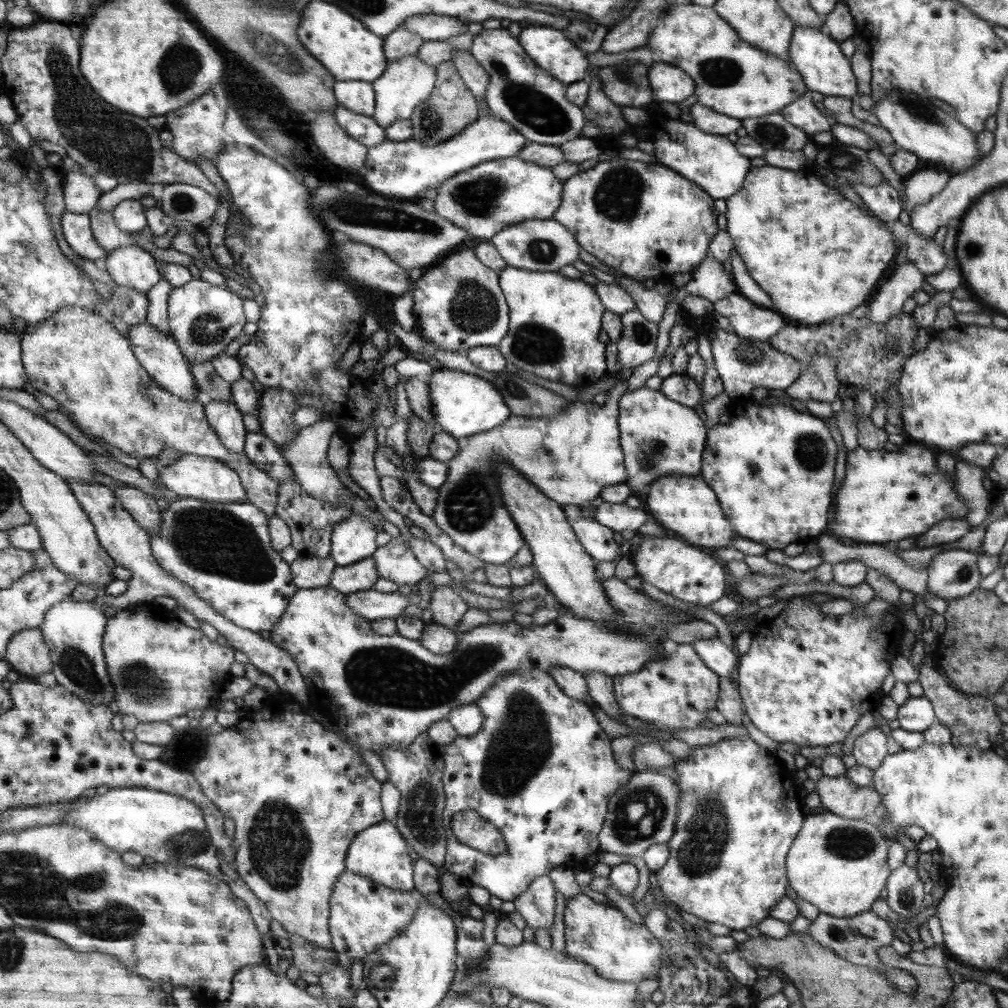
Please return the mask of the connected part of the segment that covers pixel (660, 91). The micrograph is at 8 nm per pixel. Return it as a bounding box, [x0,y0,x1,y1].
[648,61,697,104]

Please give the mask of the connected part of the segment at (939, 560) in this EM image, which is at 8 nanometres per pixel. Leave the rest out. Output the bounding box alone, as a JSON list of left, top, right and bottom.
[928,549,982,601]

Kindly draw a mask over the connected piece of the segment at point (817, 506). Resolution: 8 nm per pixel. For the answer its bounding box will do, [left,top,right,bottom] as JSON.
[702,404,836,551]

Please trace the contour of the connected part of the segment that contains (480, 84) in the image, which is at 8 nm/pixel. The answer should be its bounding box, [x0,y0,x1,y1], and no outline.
[452,51,488,102]

